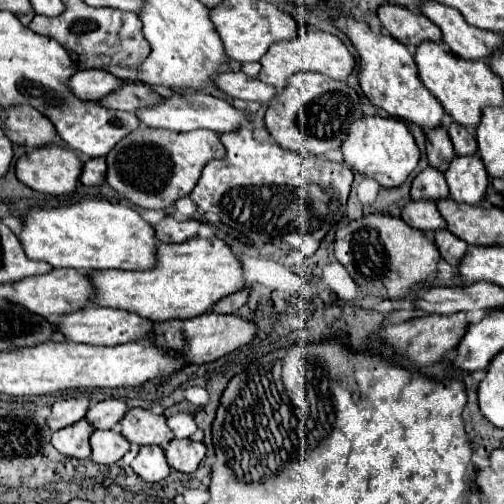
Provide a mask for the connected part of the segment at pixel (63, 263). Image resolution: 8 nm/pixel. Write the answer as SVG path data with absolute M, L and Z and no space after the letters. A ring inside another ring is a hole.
M82 199L64 207L30 209L22 221L20 243L30 259L86 273L94 269L144 271L152 269L156 263L156 237L152 225L134 209L104 199Z

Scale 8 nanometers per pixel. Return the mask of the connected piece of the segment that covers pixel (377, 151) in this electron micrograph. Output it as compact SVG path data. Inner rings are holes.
M378 115L352 121L340 149L344 155L344 163L350 169L376 179L382 187L398 187L400 183L404 183L406 177L416 169L420 159L420 151L408 127L398 119L386 119Z

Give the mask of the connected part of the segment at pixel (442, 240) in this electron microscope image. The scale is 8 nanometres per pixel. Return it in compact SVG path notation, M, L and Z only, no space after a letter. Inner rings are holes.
M440 229L440 231L434 231L434 243L440 251L440 257L444 261L448 261L452 267L456 267L460 263L460 259L464 257L468 245L458 239L456 235L452 235L448 229Z

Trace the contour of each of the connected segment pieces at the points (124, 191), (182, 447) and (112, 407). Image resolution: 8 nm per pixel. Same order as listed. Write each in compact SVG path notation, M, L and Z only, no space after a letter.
M140 127L120 139L106 155L106 181L124 199L144 209L166 209L176 199L188 195L200 179L202 167L210 159L222 159L224 147L214 131L176 133Z
M172 439L166 445L166 459L168 465L182 473L192 473L198 469L200 461L206 455L206 445L192 441L192 439Z
M106 399L106 401L94 403L88 409L86 419L94 425L94 429L114 429L126 415L126 409L128 409L128 403L120 399Z

